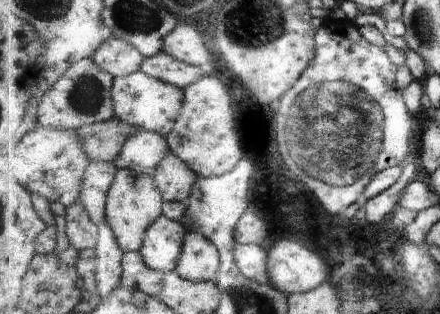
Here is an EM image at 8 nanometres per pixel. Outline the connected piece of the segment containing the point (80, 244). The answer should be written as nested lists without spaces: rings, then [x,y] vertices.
[[[78,202],[68,210],[68,238],[78,252],[92,250],[98,244],[98,226],[84,206]]]

